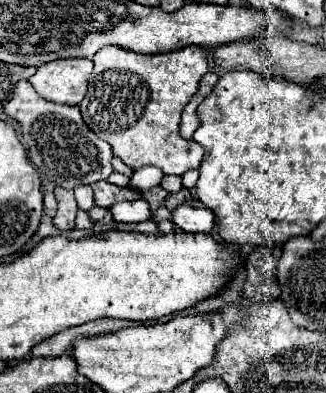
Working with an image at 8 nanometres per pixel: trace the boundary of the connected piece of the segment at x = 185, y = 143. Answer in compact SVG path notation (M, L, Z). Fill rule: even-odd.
M106 46L94 58L88 92L80 112L88 128L108 142L124 164L138 170L156 166L164 174L182 176L198 168L204 148L180 136L180 114L198 90L200 78L208 72L206 52L200 46L186 46L166 54L136 54L126 48Z

